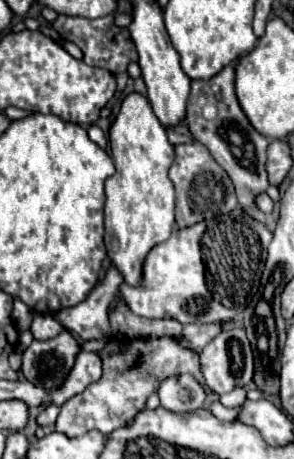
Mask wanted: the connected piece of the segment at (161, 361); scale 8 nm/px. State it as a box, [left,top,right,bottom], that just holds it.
[56,337,208,437]

